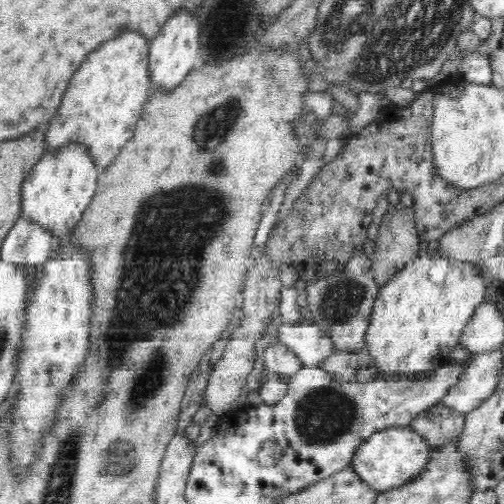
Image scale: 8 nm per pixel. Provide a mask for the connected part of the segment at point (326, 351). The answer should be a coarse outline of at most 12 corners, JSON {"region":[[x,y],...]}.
{"region":[[282,322],[279,340],[305,367],[320,367],[335,346],[314,323]]}

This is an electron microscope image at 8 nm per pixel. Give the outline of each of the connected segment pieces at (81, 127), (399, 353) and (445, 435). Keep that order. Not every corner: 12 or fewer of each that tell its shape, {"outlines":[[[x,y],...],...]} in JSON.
{"outlines":[[[149,40],[90,52],[44,125],[46,150],[84,145],[100,170],[152,93]],[[426,252],[379,288],[366,350],[379,378],[453,362],[495,285]],[[434,404],[409,428],[430,447],[446,446],[465,426],[460,412]]]}

